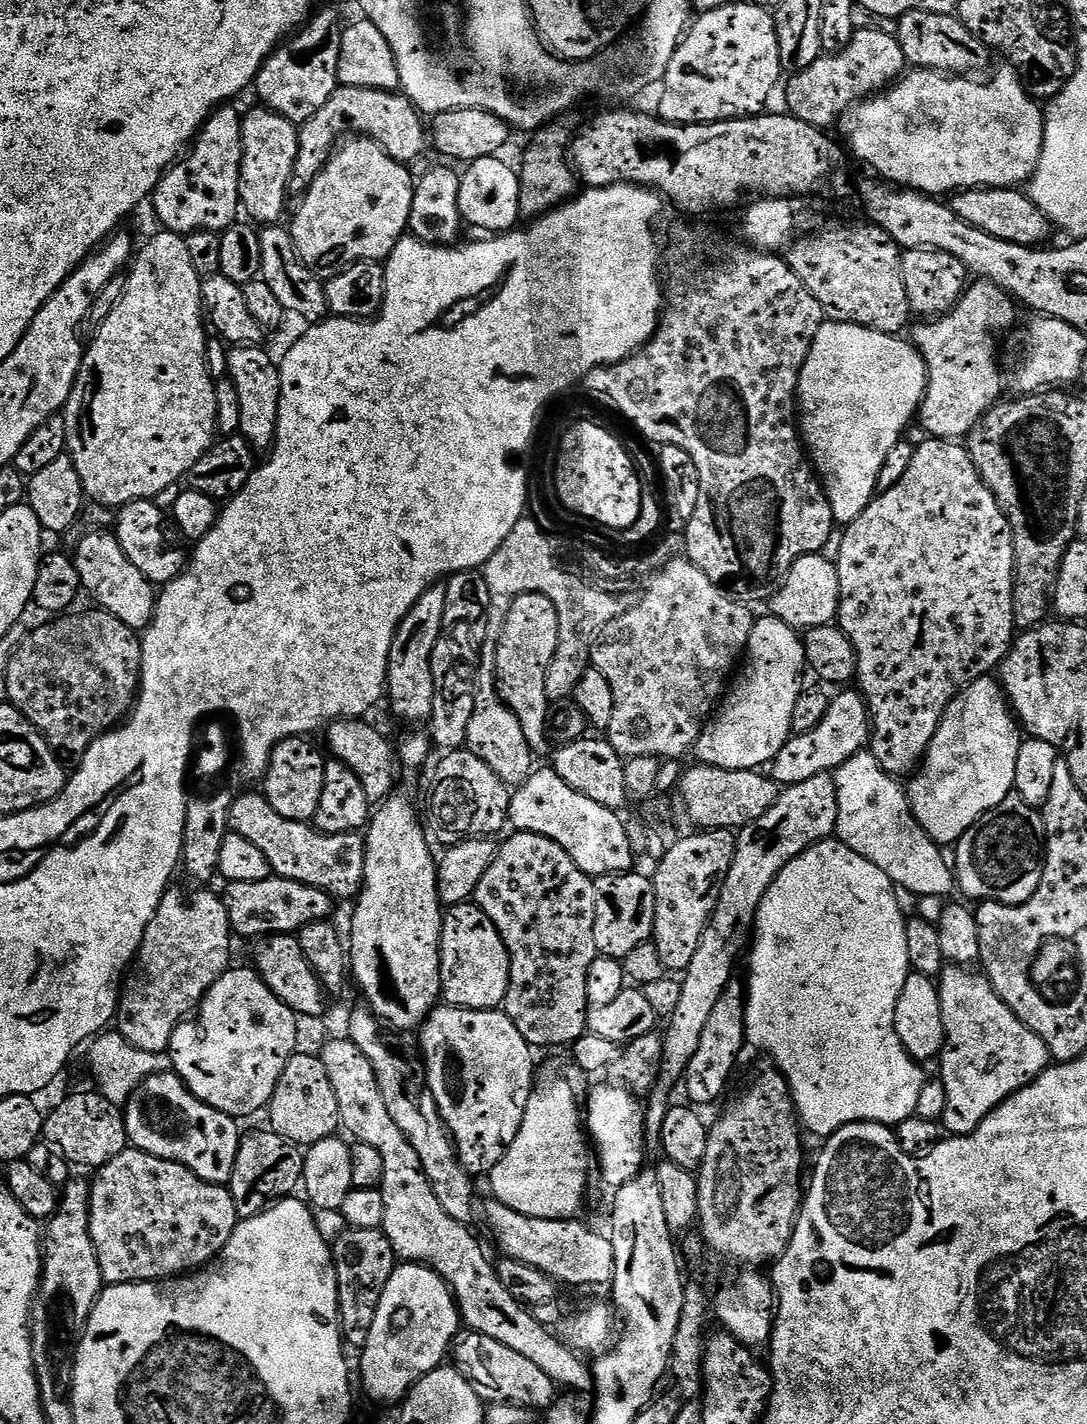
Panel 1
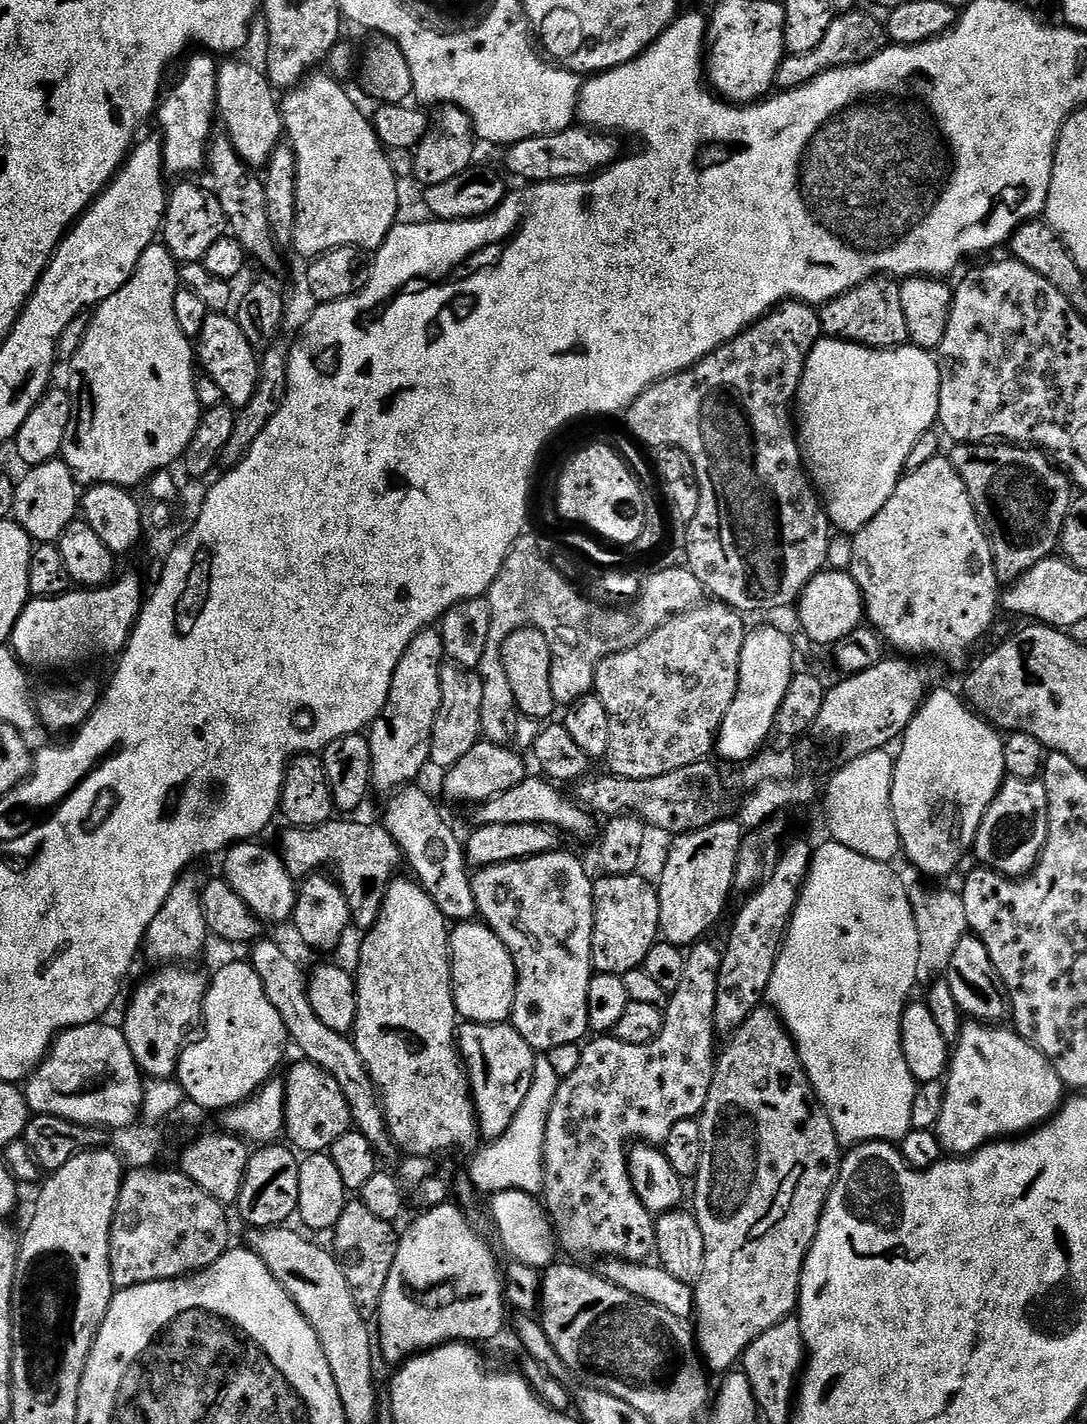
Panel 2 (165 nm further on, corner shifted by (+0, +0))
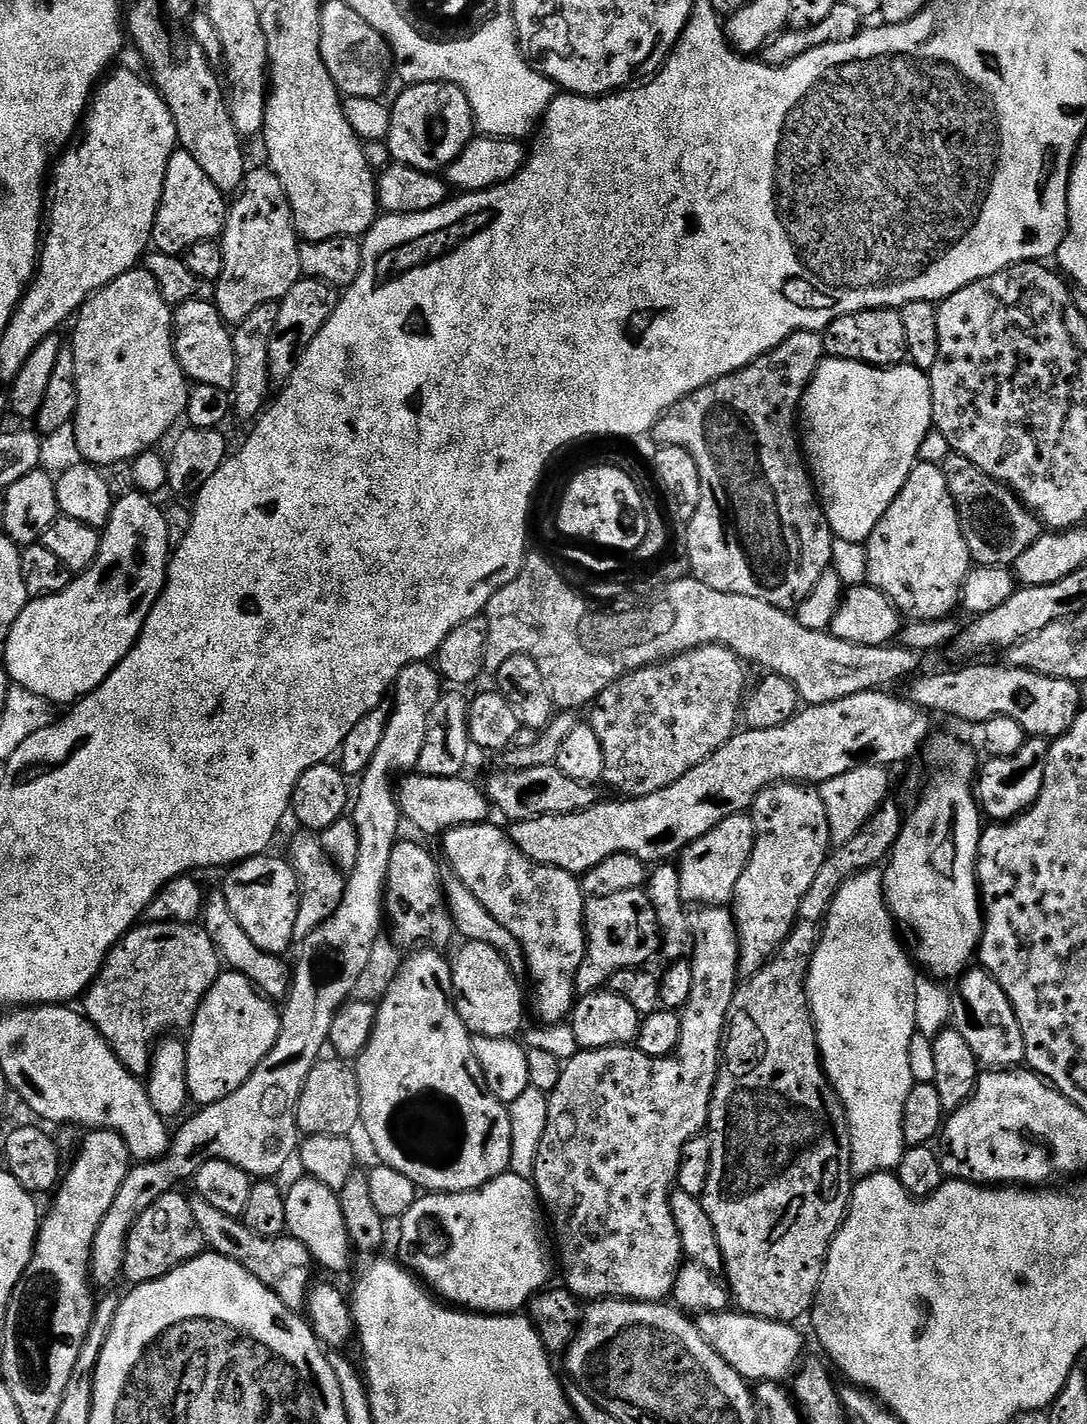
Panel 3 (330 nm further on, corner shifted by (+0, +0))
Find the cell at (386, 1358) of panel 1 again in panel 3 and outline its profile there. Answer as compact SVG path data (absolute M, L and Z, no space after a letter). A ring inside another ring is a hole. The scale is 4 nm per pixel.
M511 1170L473 1192L421 1195L398 1221L399 1263L449 1305L481 1314L519 1313L536 1293L549 1287L552 1268L554 1272L554 1256L550 1251L550 1240L544 1237L546 1224L541 1208L533 1181Z

